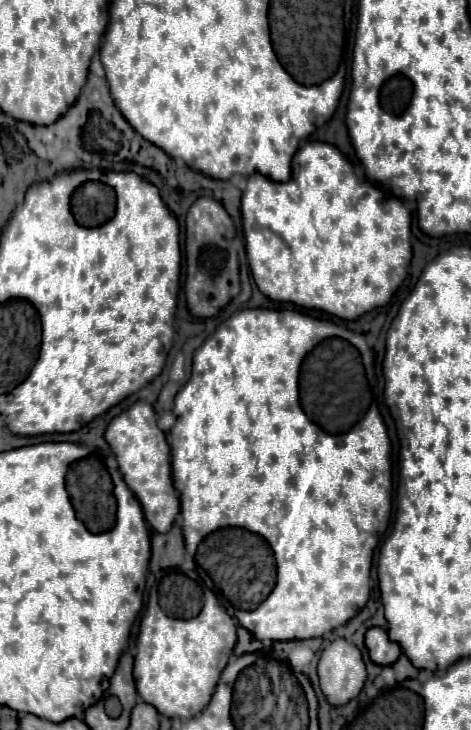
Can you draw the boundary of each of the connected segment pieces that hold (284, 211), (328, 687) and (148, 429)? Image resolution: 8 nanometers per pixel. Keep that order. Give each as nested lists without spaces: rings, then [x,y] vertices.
[[[312,142],[302,146],[292,160],[292,178],[284,184],[252,174],[240,210],[252,278],[260,292],[274,302],[292,302],[340,320],[356,320],[374,308],[386,306],[406,276],[412,258],[410,212],[396,198],[384,202],[380,188],[358,180],[352,164],[330,144]]]
[[[338,638],[320,656],[318,662],[320,690],[330,706],[344,706],[356,698],[366,680],[366,668],[360,650]]]
[[[148,402],[132,404],[108,424],[104,438],[116,456],[124,482],[136,494],[148,526],[154,532],[168,532],[180,510],[180,504],[170,476],[170,448],[166,444],[164,432],[156,426],[156,414],[152,406]]]

